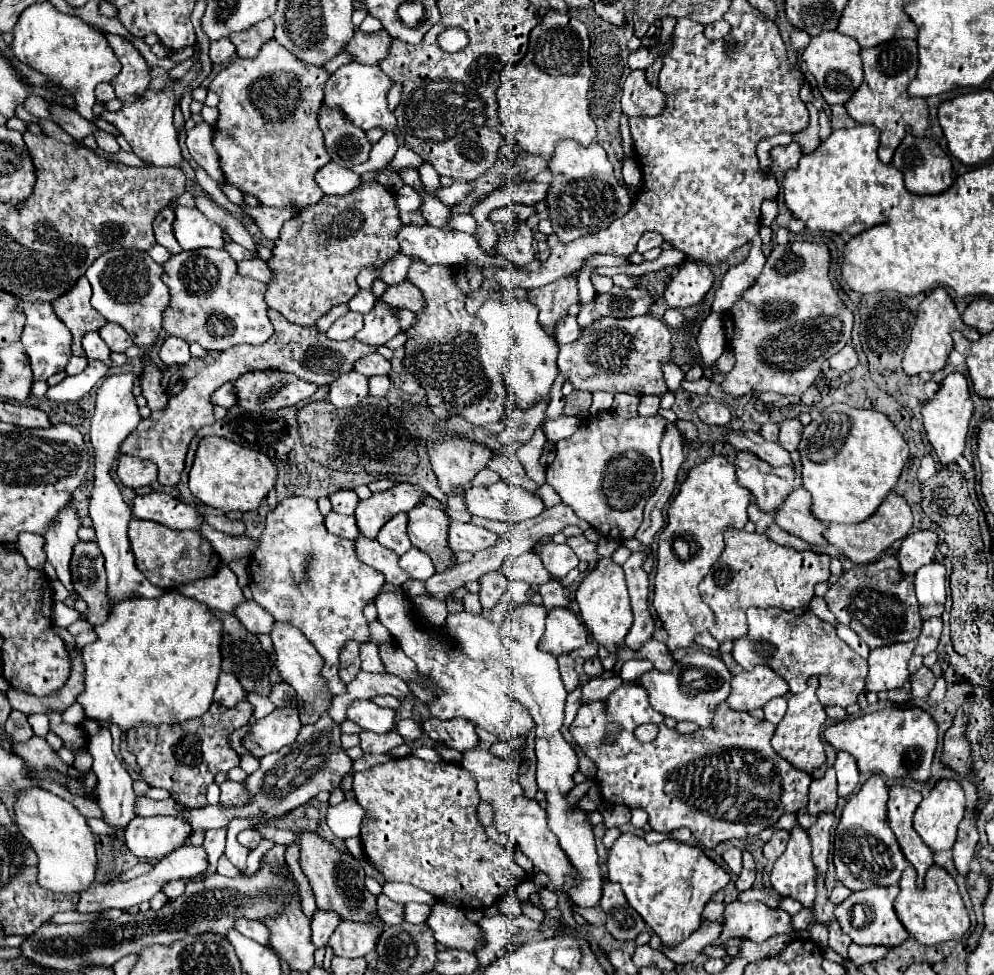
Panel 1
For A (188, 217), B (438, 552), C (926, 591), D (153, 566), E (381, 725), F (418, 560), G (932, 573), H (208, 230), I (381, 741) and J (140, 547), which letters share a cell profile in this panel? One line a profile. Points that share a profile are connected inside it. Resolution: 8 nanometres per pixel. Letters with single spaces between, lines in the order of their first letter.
A H
B
C G
D J
E
F
I

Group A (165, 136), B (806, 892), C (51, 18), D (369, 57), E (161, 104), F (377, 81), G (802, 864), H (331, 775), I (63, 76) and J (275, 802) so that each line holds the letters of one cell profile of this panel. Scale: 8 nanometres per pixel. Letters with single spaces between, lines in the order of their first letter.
A E
B G
C I
D
F
H J

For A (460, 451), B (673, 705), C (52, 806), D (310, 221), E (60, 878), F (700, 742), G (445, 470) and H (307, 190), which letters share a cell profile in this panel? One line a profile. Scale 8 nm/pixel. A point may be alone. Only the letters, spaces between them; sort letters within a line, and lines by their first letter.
A G
B
C E
D
F
H

